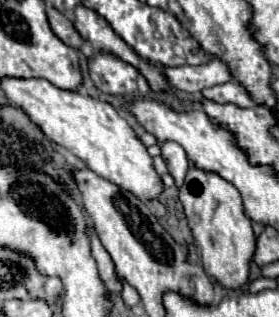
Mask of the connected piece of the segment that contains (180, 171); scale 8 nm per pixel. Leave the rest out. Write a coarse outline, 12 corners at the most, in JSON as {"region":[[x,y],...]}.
{"region":[[167,140],[161,146],[175,184],[181,186],[189,168],[185,150]]}

